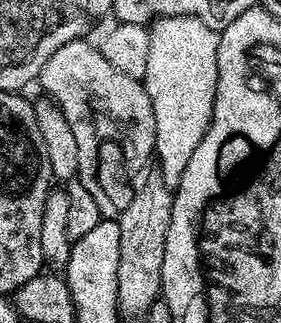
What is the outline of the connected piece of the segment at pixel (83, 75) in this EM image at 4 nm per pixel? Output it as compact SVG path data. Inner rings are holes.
M83 38L62 45L62 49L58 49L58 53L54 53L41 69L39 86L44 86L43 94L62 109L70 129L74 129L74 138L78 141L78 163L84 163L84 151L88 151L88 159L92 159L92 147L96 147L96 139L103 139L104 142L120 139L120 143L124 143L124 155L128 155L132 163L147 164L156 150L154 105L150 101L150 93L146 93L141 80L126 77L126 73L114 69L114 65L102 57L95 42L88 42L87 38Z

